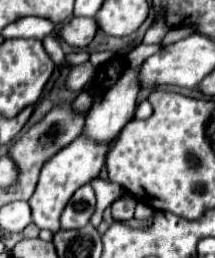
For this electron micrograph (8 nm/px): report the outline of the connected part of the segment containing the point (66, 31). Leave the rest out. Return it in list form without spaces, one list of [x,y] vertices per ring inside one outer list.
[[[72,18],[68,24],[56,28],[56,34],[74,48],[86,48],[94,40],[96,30],[98,24],[94,18]]]

